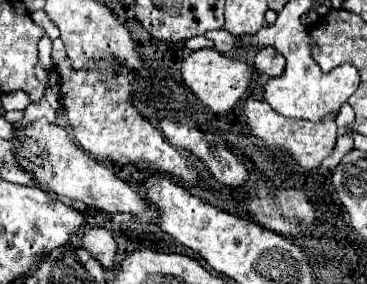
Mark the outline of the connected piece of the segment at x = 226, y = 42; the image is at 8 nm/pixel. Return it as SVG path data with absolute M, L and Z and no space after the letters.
M213 30L213 32L207 32L205 38L213 40L213 44L215 44L213 48L215 48L217 52L221 52L221 54L227 54L229 50L233 50L233 36L227 34L225 30Z

